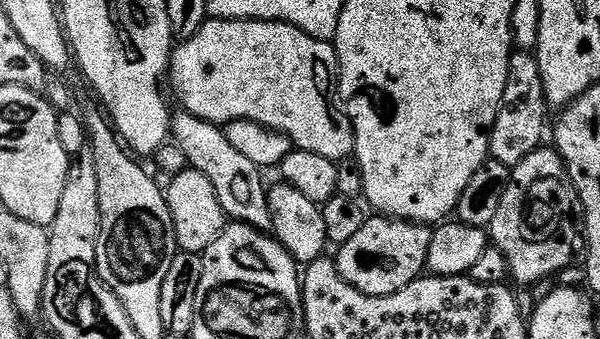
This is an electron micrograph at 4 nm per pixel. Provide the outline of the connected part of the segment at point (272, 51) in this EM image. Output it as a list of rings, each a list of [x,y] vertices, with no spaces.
[[[209,20],[204,26],[191,36],[191,40],[180,43],[174,49],[172,58],[169,59],[169,68],[167,71],[168,81],[173,81],[173,90],[177,93],[177,98],[182,102],[184,113],[194,114],[195,117],[201,118],[204,122],[214,124],[228,124],[247,119],[260,126],[266,126],[268,130],[274,130],[280,134],[289,137],[290,143],[296,149],[315,152],[319,156],[327,156],[335,163],[340,163],[341,158],[345,158],[354,153],[353,148],[353,126],[345,117],[342,107],[334,101],[335,79],[338,77],[339,67],[337,65],[337,52],[333,42],[324,42],[318,38],[307,36],[307,32],[296,30],[294,26],[288,26],[285,22],[255,22],[252,20]]]

